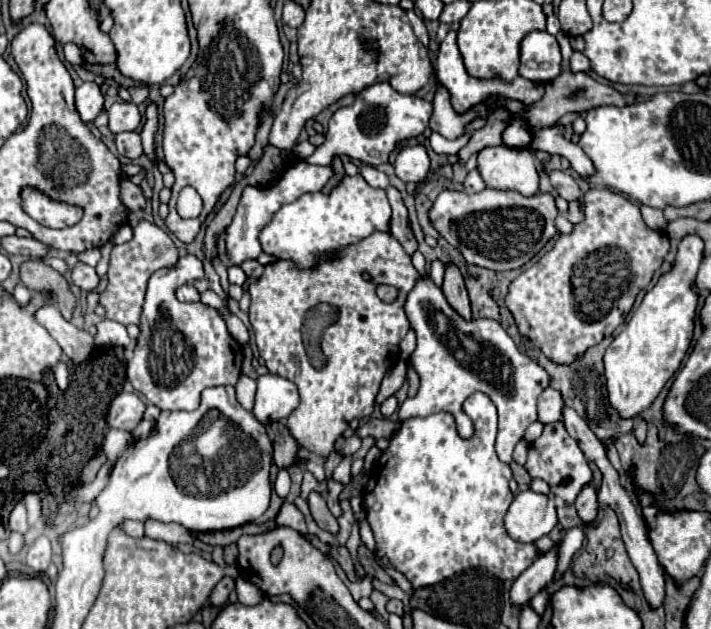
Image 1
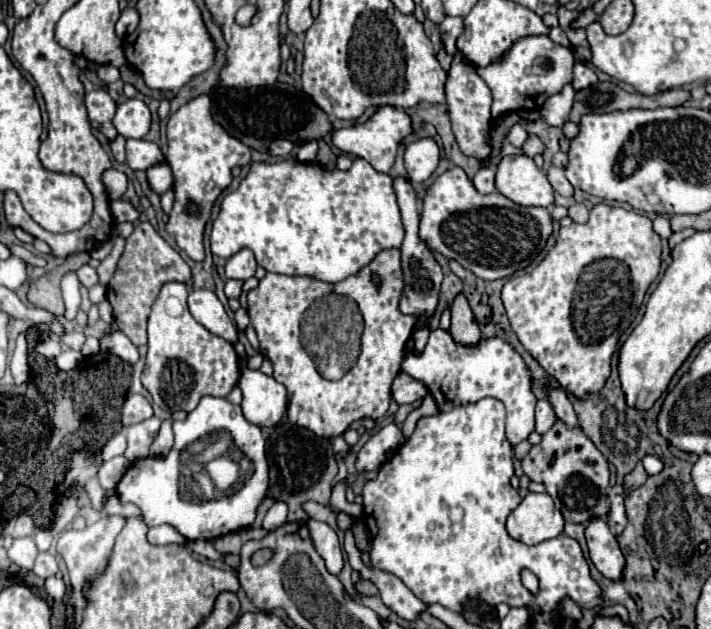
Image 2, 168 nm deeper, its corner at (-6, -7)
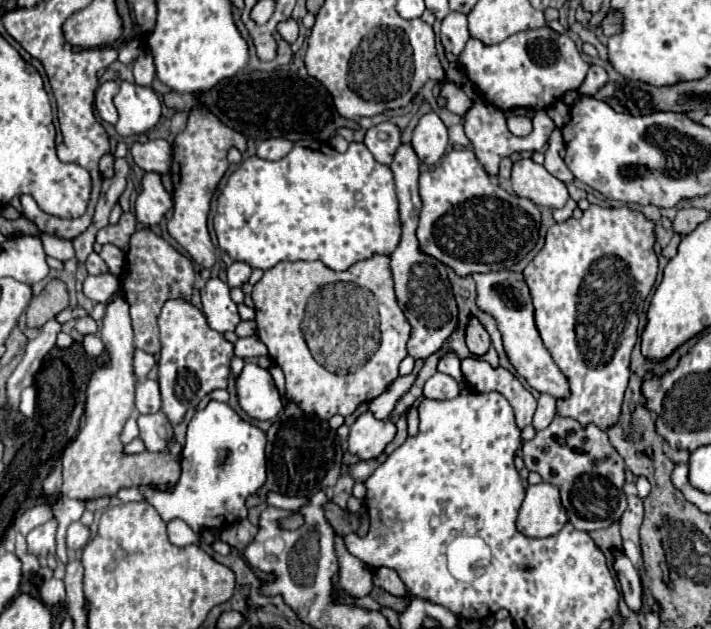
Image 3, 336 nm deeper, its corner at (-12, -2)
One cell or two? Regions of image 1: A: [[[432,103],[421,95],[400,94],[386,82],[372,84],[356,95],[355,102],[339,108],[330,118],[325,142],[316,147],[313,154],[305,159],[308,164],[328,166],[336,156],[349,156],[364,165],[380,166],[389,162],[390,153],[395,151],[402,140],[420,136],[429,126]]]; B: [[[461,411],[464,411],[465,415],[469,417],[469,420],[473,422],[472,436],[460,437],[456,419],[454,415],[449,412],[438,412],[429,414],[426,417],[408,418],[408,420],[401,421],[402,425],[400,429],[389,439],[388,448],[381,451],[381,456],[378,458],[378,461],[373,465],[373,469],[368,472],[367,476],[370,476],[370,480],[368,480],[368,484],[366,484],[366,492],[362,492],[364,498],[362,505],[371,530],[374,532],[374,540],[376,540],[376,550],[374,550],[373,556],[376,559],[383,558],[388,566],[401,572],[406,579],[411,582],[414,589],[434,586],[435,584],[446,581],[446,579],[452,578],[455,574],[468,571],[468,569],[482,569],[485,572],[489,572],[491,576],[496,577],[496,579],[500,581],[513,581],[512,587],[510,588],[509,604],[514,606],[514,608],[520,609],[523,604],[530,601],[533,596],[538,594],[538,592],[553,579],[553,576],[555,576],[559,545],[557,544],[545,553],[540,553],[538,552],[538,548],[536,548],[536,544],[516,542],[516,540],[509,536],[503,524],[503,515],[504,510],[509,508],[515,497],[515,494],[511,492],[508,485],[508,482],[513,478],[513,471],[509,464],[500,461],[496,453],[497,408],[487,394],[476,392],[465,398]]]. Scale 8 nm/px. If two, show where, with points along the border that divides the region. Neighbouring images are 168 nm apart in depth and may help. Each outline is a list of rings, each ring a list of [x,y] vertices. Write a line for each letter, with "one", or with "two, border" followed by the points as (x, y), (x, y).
A: one
B: two, border (541, 553), (527, 568), (513, 581)

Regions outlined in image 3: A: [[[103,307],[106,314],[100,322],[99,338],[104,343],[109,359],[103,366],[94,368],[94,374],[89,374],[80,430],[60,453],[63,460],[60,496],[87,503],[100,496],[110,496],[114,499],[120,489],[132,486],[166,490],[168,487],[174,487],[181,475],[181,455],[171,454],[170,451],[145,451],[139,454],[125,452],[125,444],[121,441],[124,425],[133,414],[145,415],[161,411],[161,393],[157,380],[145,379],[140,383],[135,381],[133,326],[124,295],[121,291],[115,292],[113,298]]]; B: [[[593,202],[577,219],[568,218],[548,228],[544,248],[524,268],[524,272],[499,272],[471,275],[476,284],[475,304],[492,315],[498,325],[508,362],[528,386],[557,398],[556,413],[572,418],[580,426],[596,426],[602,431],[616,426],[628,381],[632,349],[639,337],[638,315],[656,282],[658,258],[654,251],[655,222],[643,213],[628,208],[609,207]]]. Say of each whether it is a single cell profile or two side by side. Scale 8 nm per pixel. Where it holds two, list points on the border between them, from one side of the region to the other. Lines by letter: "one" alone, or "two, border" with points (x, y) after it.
A: two, border (136, 383), (134, 385), (134, 410), (136, 413)
B: two, border (523, 272), (532, 299), (536, 329), (545, 349), (567, 381), (568, 394), (557, 398)

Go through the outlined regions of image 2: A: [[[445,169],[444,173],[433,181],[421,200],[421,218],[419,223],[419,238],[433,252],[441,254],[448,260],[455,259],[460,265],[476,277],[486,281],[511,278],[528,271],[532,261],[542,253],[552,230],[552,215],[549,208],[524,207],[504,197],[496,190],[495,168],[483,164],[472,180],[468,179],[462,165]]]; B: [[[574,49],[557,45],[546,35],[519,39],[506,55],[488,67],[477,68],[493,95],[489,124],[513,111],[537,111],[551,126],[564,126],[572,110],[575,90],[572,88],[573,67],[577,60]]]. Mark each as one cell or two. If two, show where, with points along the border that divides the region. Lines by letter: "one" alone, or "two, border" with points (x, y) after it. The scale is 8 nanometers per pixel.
A: two, border (471, 180), (473, 186), (480, 193), (496, 190)
B: two, border (570, 83), (568, 82), (558, 92), (552, 94), (541, 105), (539, 110)

